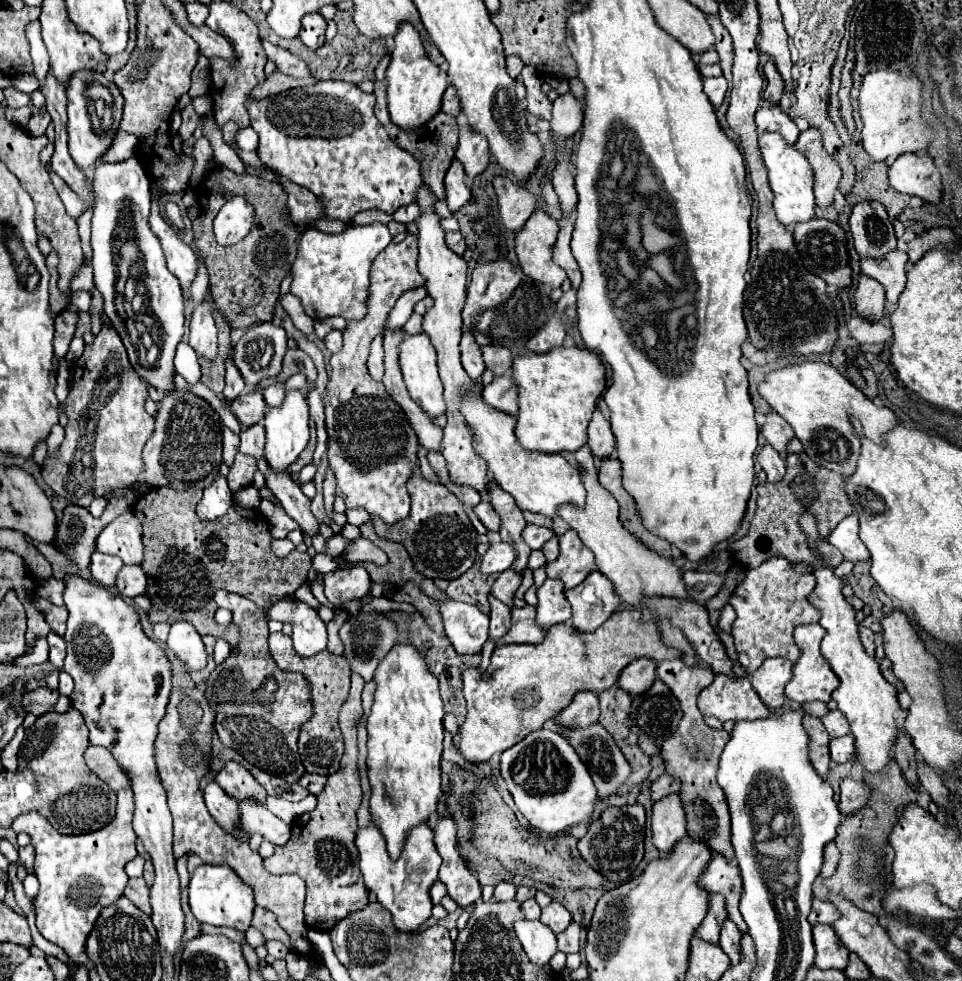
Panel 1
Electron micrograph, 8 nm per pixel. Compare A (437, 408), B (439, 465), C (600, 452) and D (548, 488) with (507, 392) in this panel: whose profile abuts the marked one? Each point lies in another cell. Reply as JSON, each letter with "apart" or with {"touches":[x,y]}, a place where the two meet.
{"A":"apart","B":"apart","C":"apart","D":{"touches":[493,406]}}

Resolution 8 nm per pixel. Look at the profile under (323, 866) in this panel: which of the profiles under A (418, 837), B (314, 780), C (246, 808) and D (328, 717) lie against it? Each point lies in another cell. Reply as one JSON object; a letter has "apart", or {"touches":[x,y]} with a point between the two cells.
{"A":{"touches":[358,861]},"B":{"touches":[323,786]},"C":{"touches":[287,840]},"D":{"touches":[340,727]}}

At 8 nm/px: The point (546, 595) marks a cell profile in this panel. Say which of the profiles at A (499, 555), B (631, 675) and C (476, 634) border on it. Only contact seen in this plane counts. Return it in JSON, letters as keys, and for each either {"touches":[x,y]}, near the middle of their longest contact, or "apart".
{"A":"apart","B":"apart","C":"apart"}

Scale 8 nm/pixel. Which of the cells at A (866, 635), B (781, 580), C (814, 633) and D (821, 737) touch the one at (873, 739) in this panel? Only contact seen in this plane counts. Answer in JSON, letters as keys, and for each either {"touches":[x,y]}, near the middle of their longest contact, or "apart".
{"A":{"touches":[861,643]},"B":{"touches":[810,594]},"C":{"touches":[827,660]},"D":"apart"}

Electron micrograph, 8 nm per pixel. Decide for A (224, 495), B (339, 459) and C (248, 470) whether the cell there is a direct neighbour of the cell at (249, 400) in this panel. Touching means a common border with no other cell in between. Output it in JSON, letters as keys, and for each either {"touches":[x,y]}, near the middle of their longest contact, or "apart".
{"A":"apart","B":"apart","C":"apart"}

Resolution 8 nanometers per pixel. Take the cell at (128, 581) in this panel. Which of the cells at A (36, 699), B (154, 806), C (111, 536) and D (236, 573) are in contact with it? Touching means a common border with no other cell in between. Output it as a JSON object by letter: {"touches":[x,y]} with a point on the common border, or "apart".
{"A":"apart","B":{"touches":[121,595]},"C":{"touches":[132,564]},"D":{"touches":[146,576]}}

